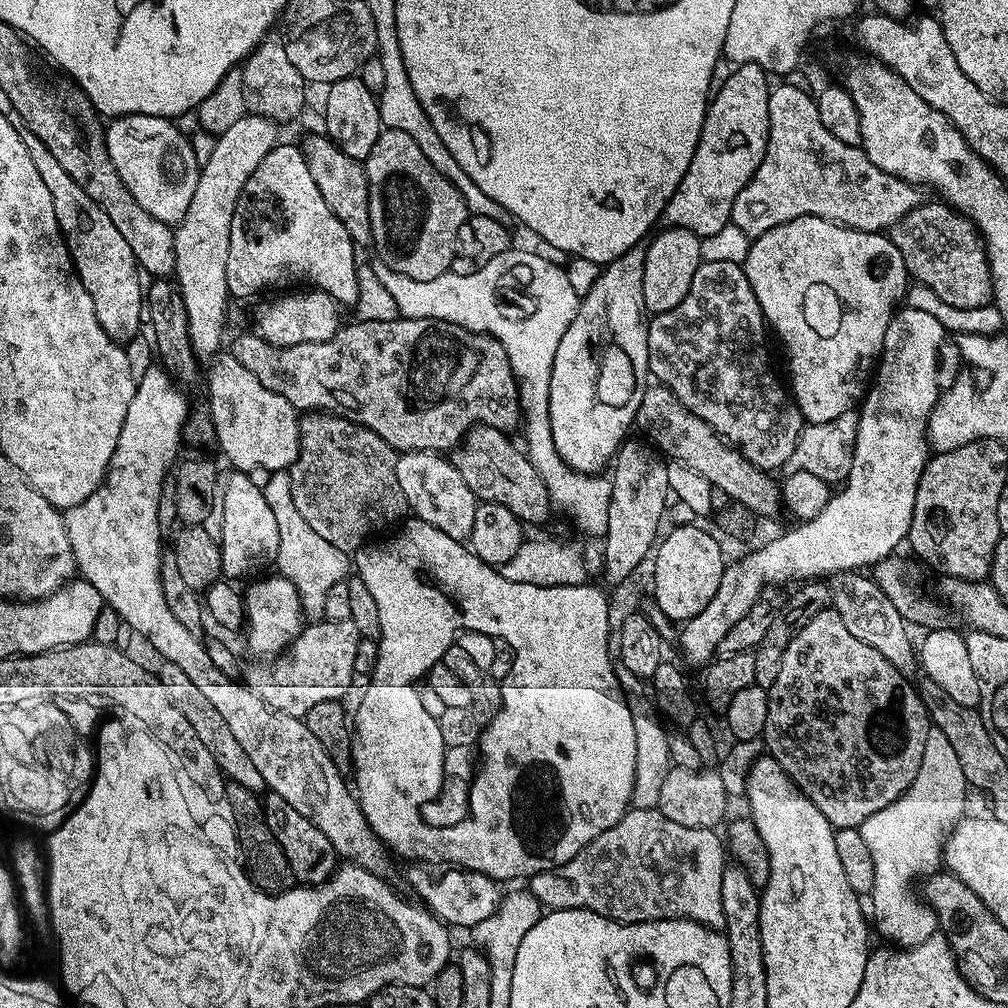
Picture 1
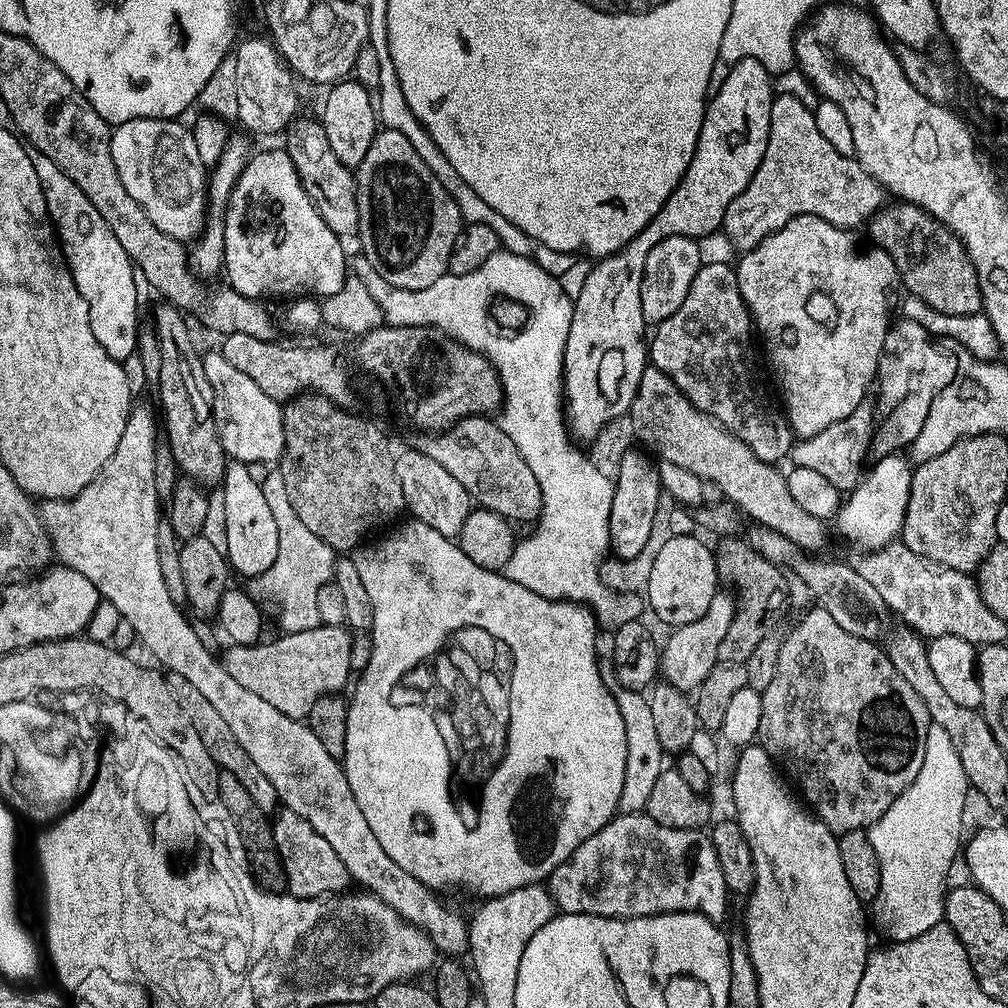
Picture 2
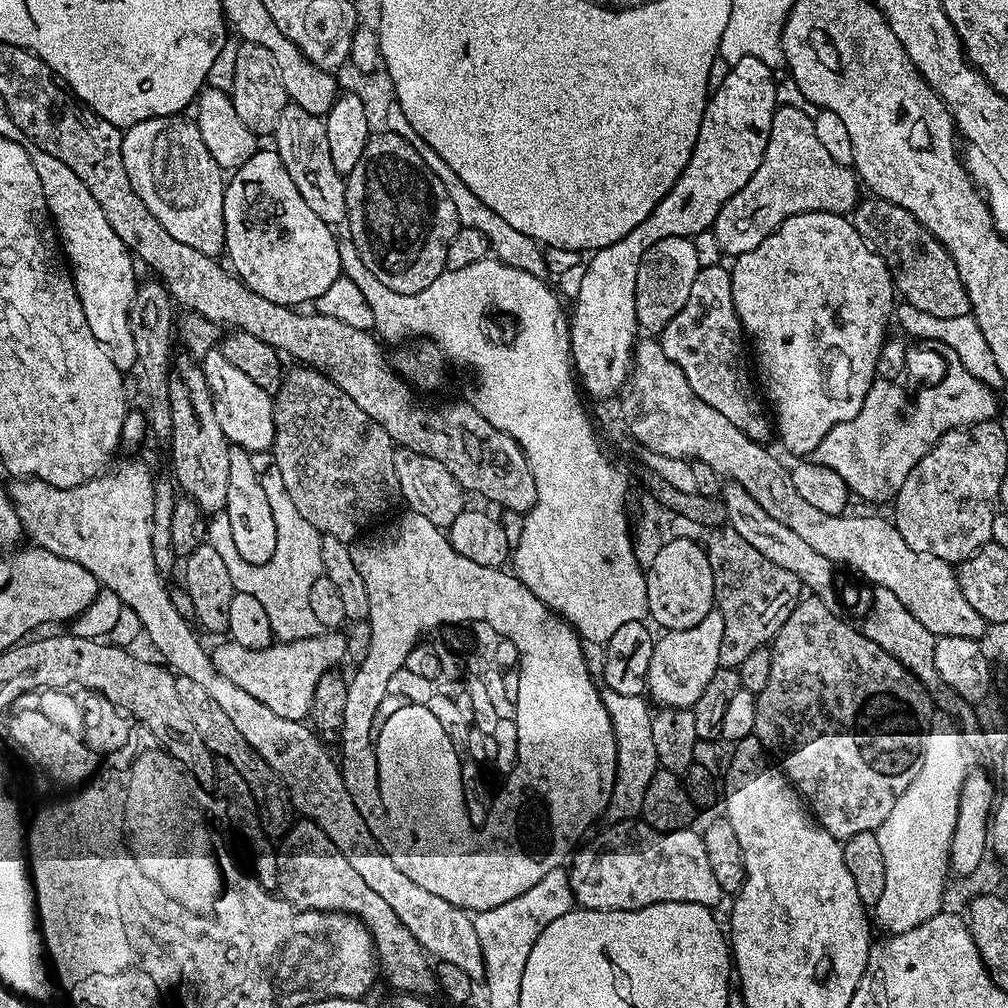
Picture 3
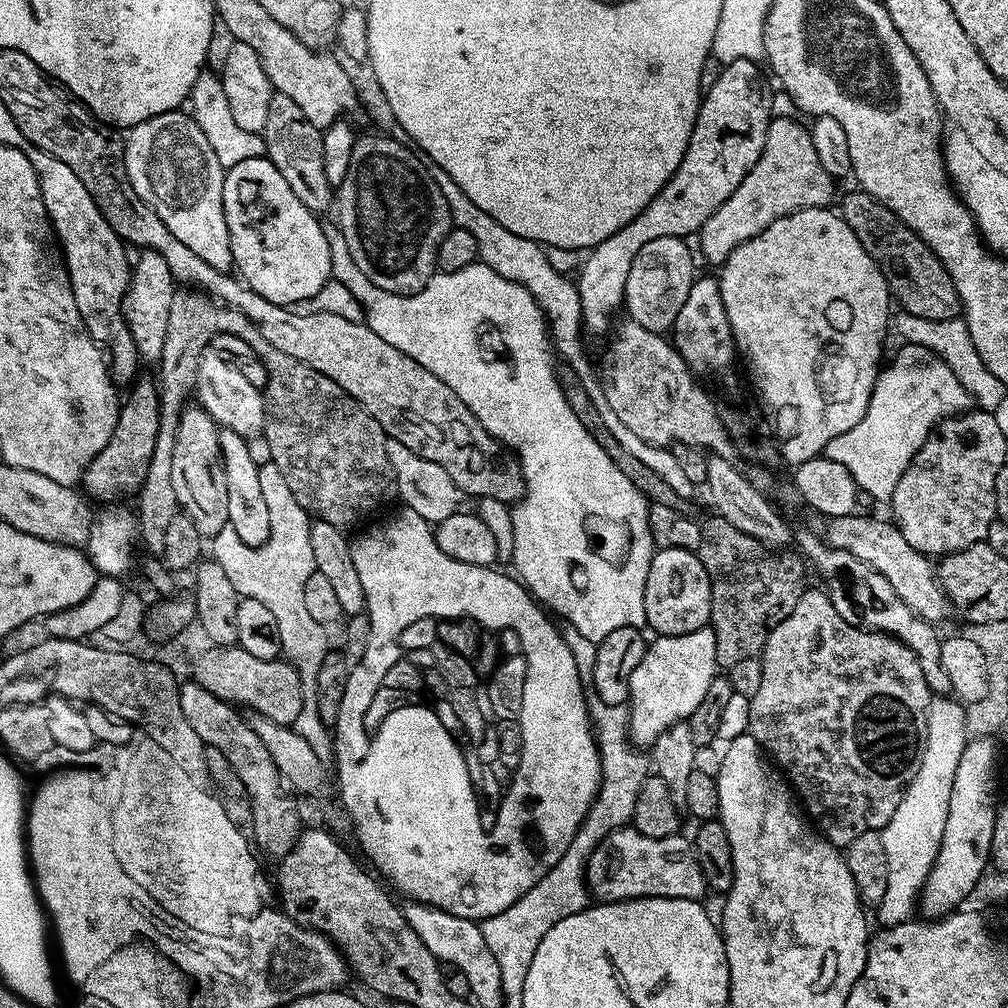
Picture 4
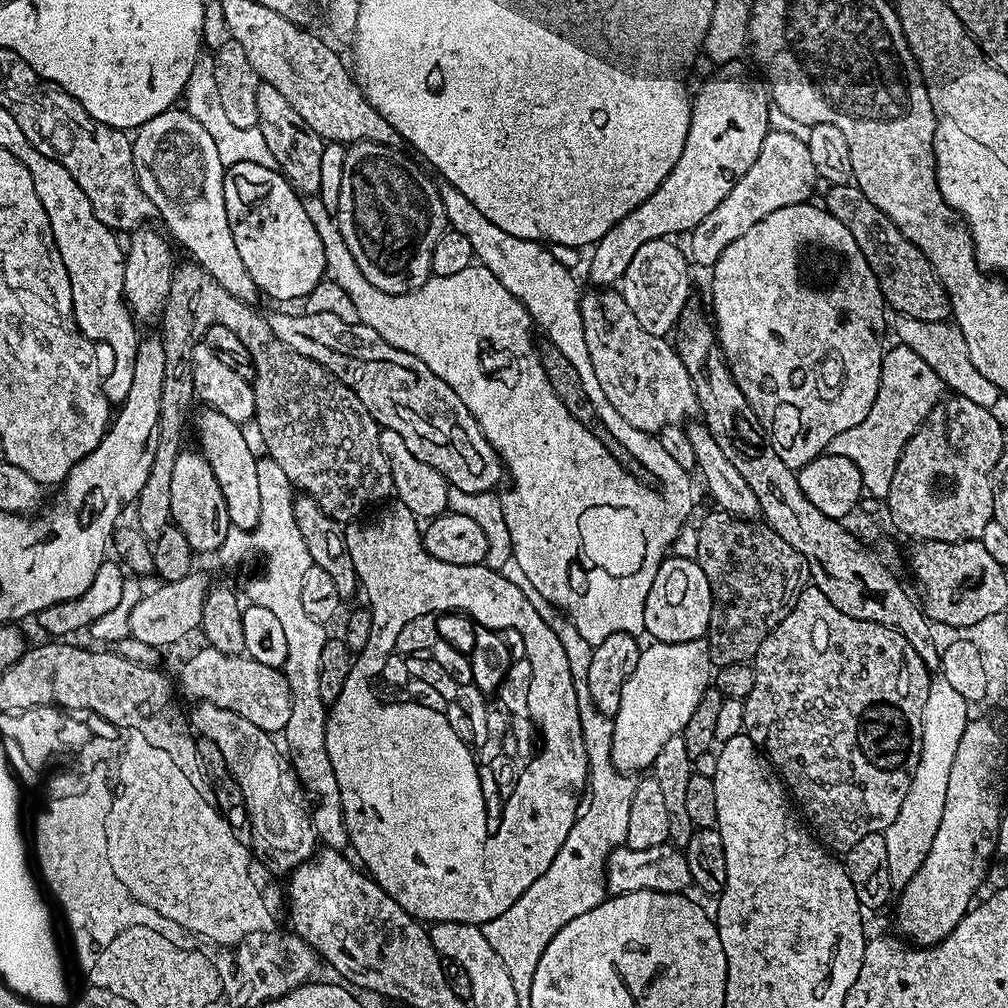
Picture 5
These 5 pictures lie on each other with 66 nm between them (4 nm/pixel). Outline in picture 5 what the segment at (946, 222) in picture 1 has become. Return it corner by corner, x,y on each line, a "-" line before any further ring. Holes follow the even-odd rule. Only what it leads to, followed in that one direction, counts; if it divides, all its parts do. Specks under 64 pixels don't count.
855,183
833,184
827,191
822,200
823,207
838,218
850,234
854,234
858,250
862,250
870,270
874,270
874,278
878,278
885,305
891,311
893,308
900,312
896,314
901,317
918,318
922,322
947,321
952,315
950,298
938,274
934,274
934,266
930,266
926,254
922,254
914,242
907,240
902,230
898,230
898,226
894,226
894,222
890,222
890,218
886,218
886,214
882,214
882,210
878,210
878,206
874,206
874,202
870,202
870,198
866,198

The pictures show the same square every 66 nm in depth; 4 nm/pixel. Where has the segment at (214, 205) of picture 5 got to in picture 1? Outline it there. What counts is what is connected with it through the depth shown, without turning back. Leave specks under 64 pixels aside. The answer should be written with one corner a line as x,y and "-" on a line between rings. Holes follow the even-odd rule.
118,116
104,133
110,162
114,162
114,170
118,170
126,190
134,194
134,202
169,226
179,224
186,214
200,177
191,139
172,124
171,119
162,116

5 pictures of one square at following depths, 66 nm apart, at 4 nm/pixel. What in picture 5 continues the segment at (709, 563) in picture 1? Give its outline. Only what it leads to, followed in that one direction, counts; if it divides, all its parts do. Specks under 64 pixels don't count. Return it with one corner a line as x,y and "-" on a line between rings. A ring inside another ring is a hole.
673,554
664,557
645,602
644,631
656,642
694,642
707,637
710,626
712,591
702,566
690,558

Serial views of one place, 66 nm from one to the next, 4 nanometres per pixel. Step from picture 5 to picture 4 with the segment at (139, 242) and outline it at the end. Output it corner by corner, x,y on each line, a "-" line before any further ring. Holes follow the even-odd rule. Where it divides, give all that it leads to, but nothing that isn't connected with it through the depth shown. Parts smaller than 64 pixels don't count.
151,250
139,253
140,261
133,263
128,277
128,288
124,292
124,300
120,311
124,324
130,330
130,338
136,347
137,357
152,366
159,365
162,358
162,346
166,346
166,329
170,319
170,306
174,303
174,294
178,290
176,279
166,266
166,258

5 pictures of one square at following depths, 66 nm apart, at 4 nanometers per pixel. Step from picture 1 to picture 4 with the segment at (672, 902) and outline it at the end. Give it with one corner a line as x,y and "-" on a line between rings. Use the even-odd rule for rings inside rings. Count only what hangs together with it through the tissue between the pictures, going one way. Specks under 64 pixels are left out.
625,826
611,832
601,844
590,854
586,869
588,891
597,901
613,904
623,900
638,898
686,898
700,900
706,892
702,866
698,866
696,850
691,839
684,834
667,836
666,838
646,838
636,828

